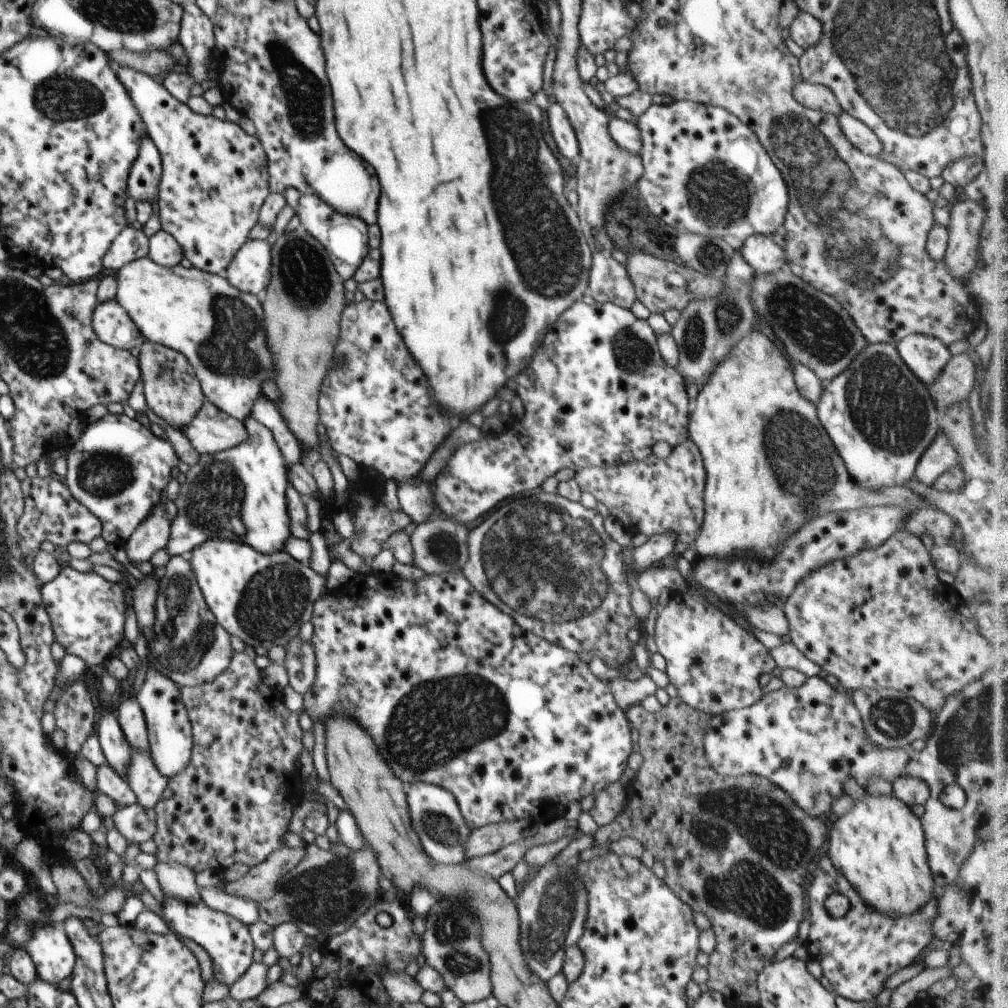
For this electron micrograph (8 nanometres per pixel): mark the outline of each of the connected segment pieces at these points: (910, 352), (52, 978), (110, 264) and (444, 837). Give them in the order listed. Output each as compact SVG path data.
M921 333L902 338L896 348L909 370L926 386L936 382L952 358L948 347L940 340Z
M40 926L24 944L24 950L36 968L37 977L54 986L59 986L74 971L75 953L61 926Z
M129 224L116 236L116 239L110 244L108 252L102 260L104 272L114 272L140 258L148 257L148 238L140 228L134 228Z
M414 782L405 786L406 802L410 810L410 824L416 830L418 840L422 842L426 854L444 864L461 864L465 862L466 842L471 828L466 826L466 820L458 808L456 798L444 788L424 782Z

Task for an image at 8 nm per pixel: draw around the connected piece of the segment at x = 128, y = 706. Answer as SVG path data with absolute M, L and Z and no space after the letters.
M127 698L116 705L117 722L129 746L136 750L148 750L148 734L144 712L136 698Z

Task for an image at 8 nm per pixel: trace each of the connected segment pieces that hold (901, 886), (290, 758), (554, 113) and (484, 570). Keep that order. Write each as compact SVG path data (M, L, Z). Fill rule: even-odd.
M893 794L867 795L862 800L854 800L852 810L834 824L828 844L830 844L828 850L834 868L856 888L860 898L870 908L882 912L884 916L898 918L898 916L914 914L934 898L934 876L927 862L926 840L921 821L914 816L908 804L904 804Z
M247 646L243 652L232 652L232 660L230 666L218 674L212 682L200 684L200 686L182 686L180 687L180 700L188 712L188 718L192 728L192 751L191 760L184 771L178 772L174 778L168 782L168 788L173 792L172 798L168 800L161 799L153 809L156 812L156 833L154 840L157 851L156 858L160 862L178 862L184 866L195 868L196 870L203 868L228 868L235 863L241 863L248 867L256 867L258 864L268 859L268 856L274 850L282 848L284 834L288 832L288 824L292 818L293 811L301 803L304 798L304 792L301 792L301 786L297 787L294 782L289 782L289 774L300 774L296 770L296 760L300 756L303 749L302 744L302 728L299 724L300 716L292 710L288 710L283 702L281 690L275 687L270 687L264 684L262 676L260 676L260 668L256 666L255 649L252 646Z
M554 102L548 106L548 124L551 135L556 143L560 154L572 162L576 162L580 148L578 146L578 138L574 134L574 128L566 116L566 112L562 110L562 106Z
M538 489L533 495L516 498L512 502L506 502L502 508L498 508L496 512L490 512L490 516L486 518L479 526L468 534L468 560L463 567L464 577L472 584L472 587L482 596L487 602L496 606L501 612L510 616L515 624L518 624L522 630L534 632L536 636L559 645L561 648L582 654L582 652L593 652L596 658L604 661L611 668L624 668L633 657L633 645L626 633L630 629L641 628L642 623L636 617L630 606L630 592L634 585L628 586L628 576L624 572L624 558L622 558L622 546L618 542L614 542L606 533L603 526L603 518L597 510L588 510L580 502L572 502L566 500L557 493L550 494Z

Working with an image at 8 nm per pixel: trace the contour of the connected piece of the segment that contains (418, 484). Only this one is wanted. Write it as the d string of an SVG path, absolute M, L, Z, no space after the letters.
M418 475L399 483L398 499L401 511L416 525L427 522L436 509L431 483L420 480Z

